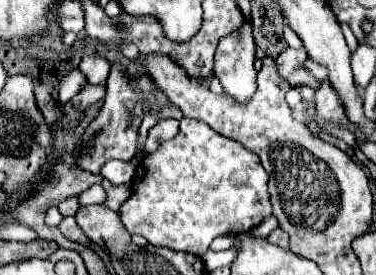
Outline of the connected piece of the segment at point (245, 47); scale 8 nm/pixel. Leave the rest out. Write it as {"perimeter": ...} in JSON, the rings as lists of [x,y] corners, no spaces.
{"perimeter":[[[245,18],[239,32],[231,32],[217,44],[215,52],[215,76],[221,80],[223,90],[237,102],[251,100],[257,90],[253,68],[255,62],[255,40],[251,22]]]}

